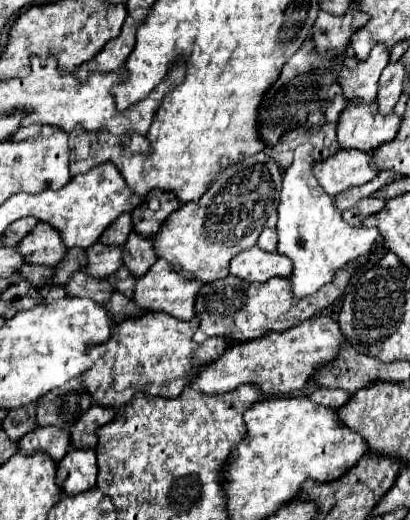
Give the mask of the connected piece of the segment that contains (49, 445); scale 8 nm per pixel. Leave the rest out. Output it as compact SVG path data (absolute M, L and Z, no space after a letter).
M33 429L17 443L17 449L21 449L25 455L41 451L47 453L55 463L67 455L69 447L69 433L63 433L63 429Z

